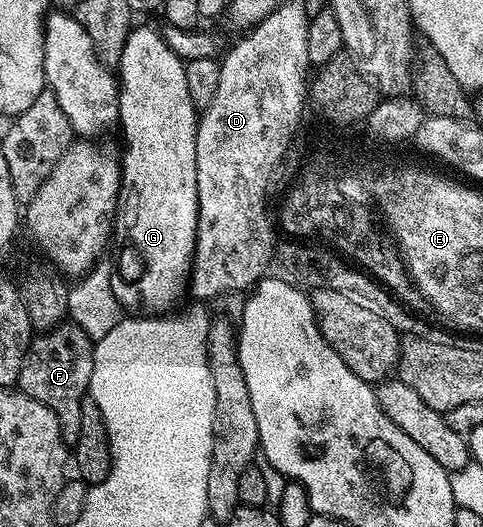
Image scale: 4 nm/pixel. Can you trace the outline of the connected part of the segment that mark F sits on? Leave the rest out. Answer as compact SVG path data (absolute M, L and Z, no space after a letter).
M70 319L61 322L57 327L40 332L32 336L31 346L25 355L25 363L21 367L21 375L17 382L18 388L31 397L38 397L48 405L57 415L59 425L63 428L63 436L68 442L75 442L81 431L81 403L83 398L88 396L91 388L91 376L93 375L93 355L95 354L94 344L78 325Z

